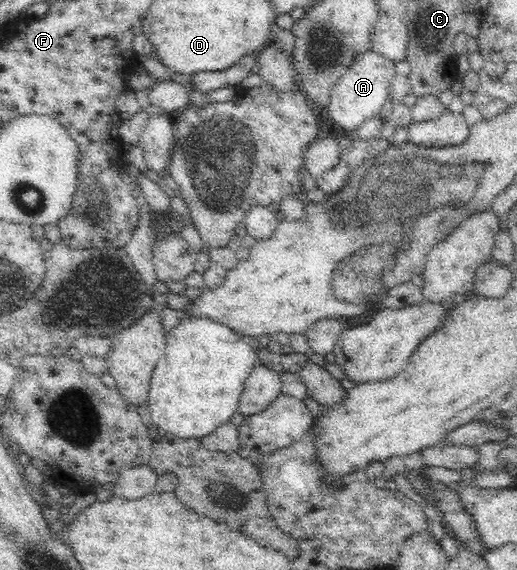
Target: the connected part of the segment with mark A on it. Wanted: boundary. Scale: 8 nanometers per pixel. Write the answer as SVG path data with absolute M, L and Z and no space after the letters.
M372 48L355 55L355 61L335 83L325 113L335 120L335 124L350 131L354 131L364 120L381 116L381 108L389 95L389 86L396 77L395 63L373 52Z

